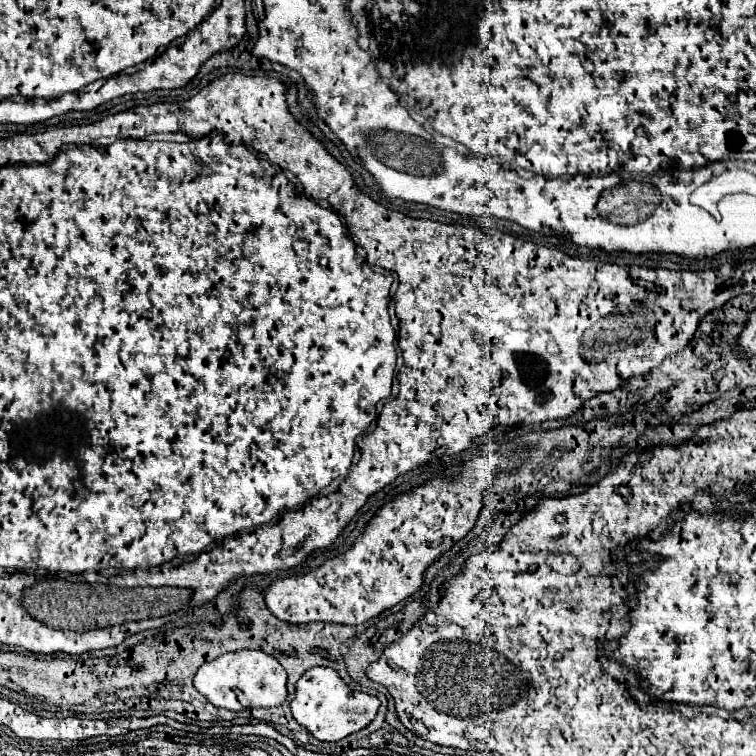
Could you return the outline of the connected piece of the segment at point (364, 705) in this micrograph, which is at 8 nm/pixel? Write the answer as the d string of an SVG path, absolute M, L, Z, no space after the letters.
M311 668L295 684L295 698L289 704L291 716L321 742L337 742L365 728L379 710L379 700L349 688L333 668Z

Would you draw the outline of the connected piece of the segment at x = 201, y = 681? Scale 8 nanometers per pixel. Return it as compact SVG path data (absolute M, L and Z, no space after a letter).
M237 650L223 654L211 662L205 662L195 674L195 688L213 706L227 710L245 708L271 708L279 706L287 698L287 672L269 654L261 650Z

